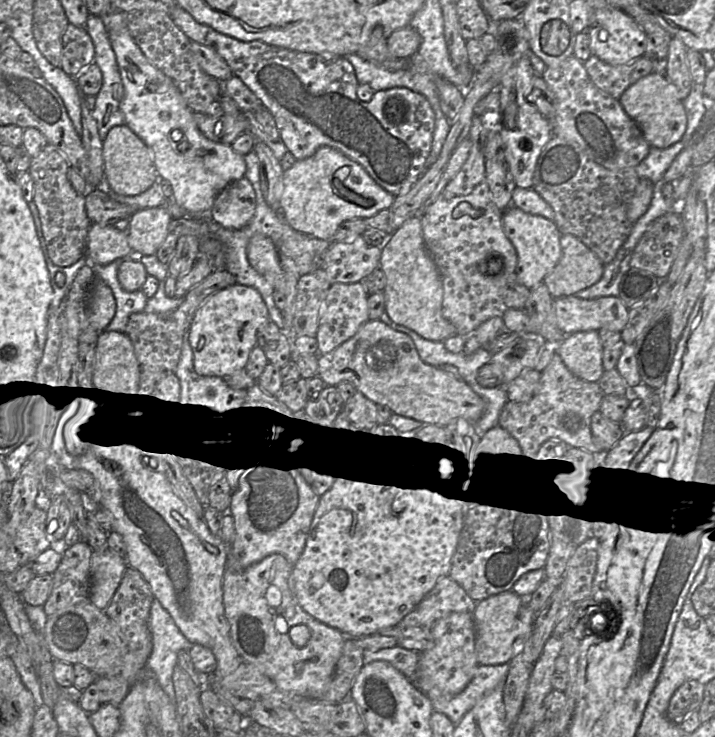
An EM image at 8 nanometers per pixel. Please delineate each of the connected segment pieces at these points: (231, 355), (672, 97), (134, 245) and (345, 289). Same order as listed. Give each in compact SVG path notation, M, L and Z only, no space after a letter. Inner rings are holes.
M233 284L213 294L196 310L187 333L193 353L195 372L201 376L227 379L242 371L247 364L251 350L256 346L258 334L269 321L267 308L254 288Z
M654 71L627 88L619 99L625 112L640 127L651 147L668 148L680 141L687 128L687 115L673 84Z
M165 207L137 210L125 230L128 244L136 256L155 255L163 243L171 215Z
M336 283L330 286L323 299L315 337L318 356L333 352L338 346L353 337L359 328L369 320L367 300L368 295L361 283Z

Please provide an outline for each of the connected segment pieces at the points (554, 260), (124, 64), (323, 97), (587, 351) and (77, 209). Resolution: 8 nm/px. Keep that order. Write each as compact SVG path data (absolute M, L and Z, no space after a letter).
M512 204L503 214L503 229L507 238L516 249L518 263L515 280L533 289L542 283L545 277L555 268L562 257L560 245L561 233L553 220L529 214Z
M127 27L122 29L121 31L110 31L108 30L108 37L113 48L113 51L116 56L116 62L118 65L118 69L121 76L121 81L124 89L124 95L120 102L119 108L123 113L125 124L134 134L136 134L147 146L147 148L151 151L154 159L155 168L157 174L162 179L168 181L172 187L172 198L167 200L172 200L174 204L178 207L184 209L185 211L195 214L195 215L208 215L209 210L211 209L215 197L218 193L224 189L230 183L237 181L244 177L245 175L245 162L243 160L244 156L240 156L236 154L231 148L230 145L225 145L217 142L213 142L207 139L199 130L196 120L195 113L188 107L184 98L182 97L180 91L176 87L175 83L171 78L166 76L160 69L155 67L143 54L139 46L136 44L134 39L129 33Z
M179 6L174 8L171 17L190 40L211 47L226 61L233 76L239 78L271 114L279 141L296 161L311 157L321 147L333 148L358 163L382 189L395 198L406 193L425 173L435 114L423 95L407 88L391 88L374 93L370 101L363 102L357 96L359 84L354 69L341 56L297 52L257 40L240 41L197 22Z
M590 330L566 336L556 351L567 369L581 380L598 383L603 373L603 346L599 331Z
M47 145L38 156L31 159L29 173L33 181L33 199L41 221L42 233L45 238L48 255L51 261L59 267L68 267L85 256L87 236L91 222L85 211L85 196L78 194L67 177L69 163L63 154Z

